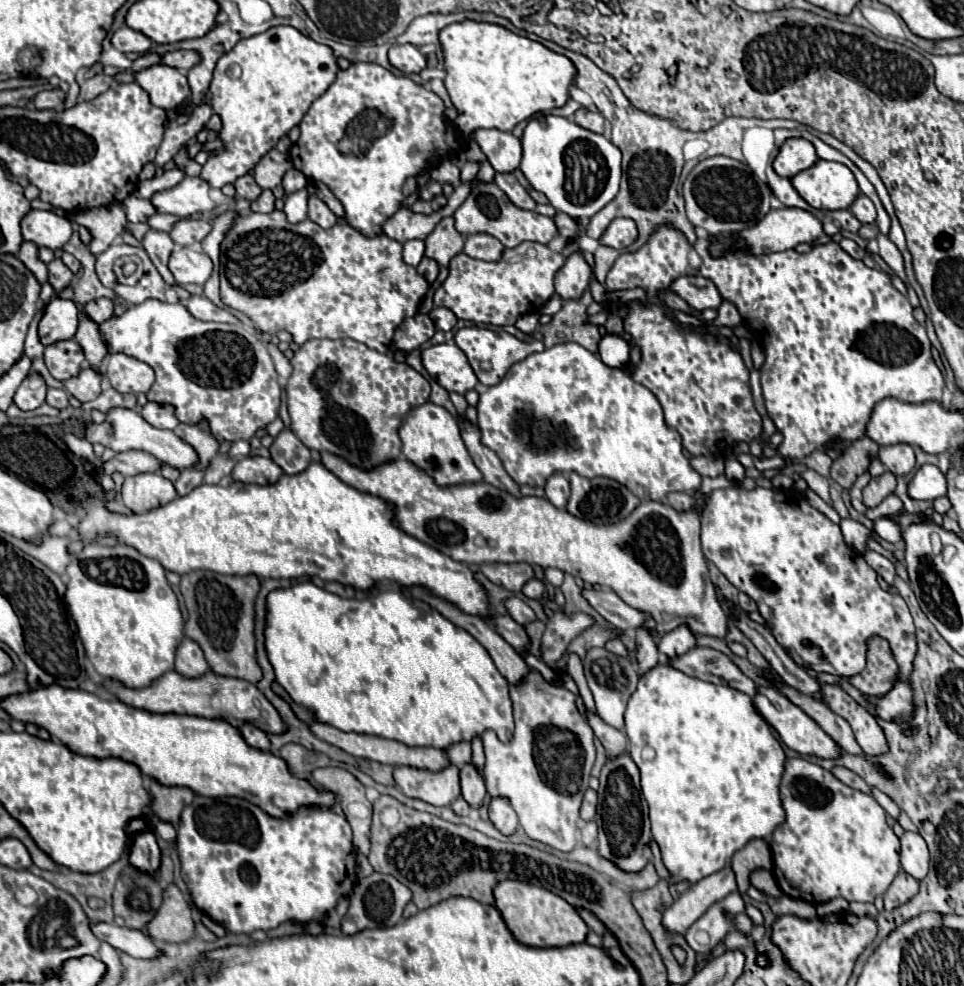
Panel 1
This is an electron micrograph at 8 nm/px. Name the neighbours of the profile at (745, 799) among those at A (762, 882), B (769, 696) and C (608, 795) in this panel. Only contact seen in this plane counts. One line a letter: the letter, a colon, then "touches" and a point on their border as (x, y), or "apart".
A: apart
B: touches (760, 714)
C: touches (642, 792)

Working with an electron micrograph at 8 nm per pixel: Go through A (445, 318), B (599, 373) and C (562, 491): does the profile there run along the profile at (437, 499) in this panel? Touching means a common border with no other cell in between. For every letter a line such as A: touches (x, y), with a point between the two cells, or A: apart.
A: apart
B: touches (652, 500)
C: touches (552, 503)

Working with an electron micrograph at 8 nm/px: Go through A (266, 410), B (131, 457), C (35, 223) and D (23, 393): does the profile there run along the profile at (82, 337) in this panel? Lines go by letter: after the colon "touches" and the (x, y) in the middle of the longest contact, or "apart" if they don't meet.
A: touches (102, 338)
B: apart
C: apart
D: apart

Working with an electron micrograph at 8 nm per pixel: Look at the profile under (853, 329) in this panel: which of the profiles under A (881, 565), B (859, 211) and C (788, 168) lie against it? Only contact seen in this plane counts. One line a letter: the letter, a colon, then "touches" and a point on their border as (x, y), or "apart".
A: apart
B: apart
C: apart

